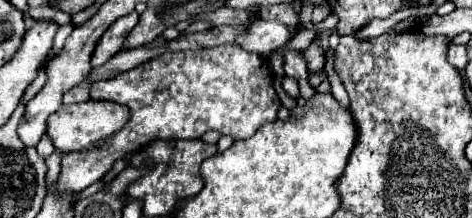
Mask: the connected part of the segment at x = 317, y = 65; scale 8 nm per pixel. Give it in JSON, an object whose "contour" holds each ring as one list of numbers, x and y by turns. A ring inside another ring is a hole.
{"contour":[[314,39,306,49,302,49,300,55,304,57,310,73,318,73,320,75,324,71,324,49,318,43,318,39]]}

